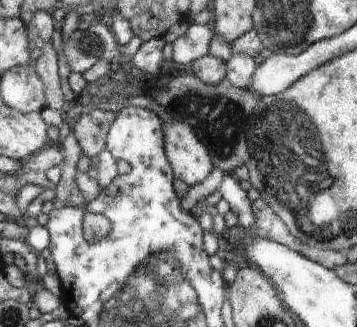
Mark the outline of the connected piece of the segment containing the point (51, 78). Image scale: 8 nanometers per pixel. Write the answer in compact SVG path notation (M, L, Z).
M45 42L44 49L37 52L37 59L33 67L42 79L47 107L65 116L69 104L63 100L61 79L57 66L57 53L51 42Z

